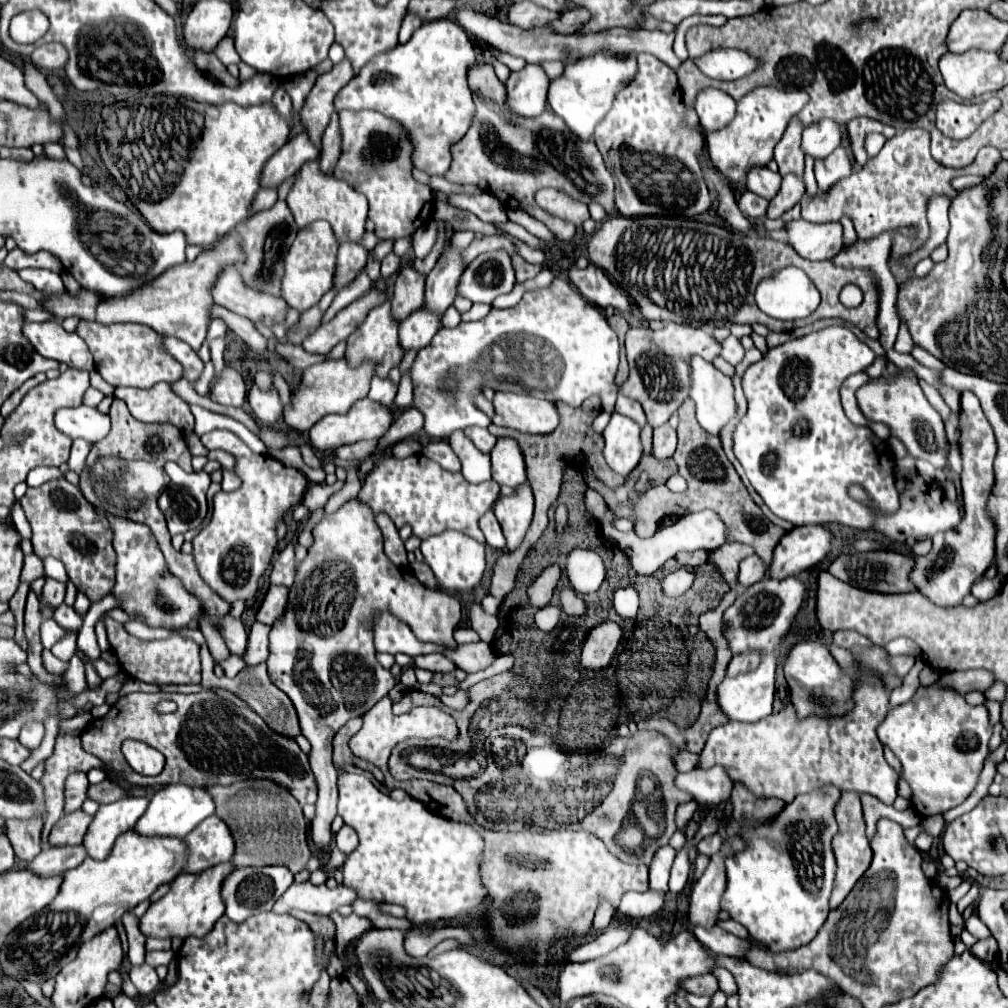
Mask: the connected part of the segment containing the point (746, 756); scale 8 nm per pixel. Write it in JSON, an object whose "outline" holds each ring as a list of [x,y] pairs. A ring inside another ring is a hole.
{"outline":[[[880,646],[874,648],[852,648],[860,666],[864,668],[862,680],[856,684],[856,708],[848,718],[804,718],[804,722],[796,722],[792,706],[784,708],[778,714],[772,714],[758,722],[736,722],[728,720],[724,726],[718,726],[710,732],[708,742],[700,754],[700,768],[710,768],[714,764],[722,764],[732,780],[744,782],[756,796],[774,796],[784,802],[792,802],[792,798],[800,792],[810,792],[822,784],[834,784],[840,790],[856,790],[868,792],[876,796],[884,804],[892,804],[896,800],[896,782],[898,774],[888,766],[882,754],[882,744],[876,736],[876,728],[888,714],[888,694],[880,680],[880,674],[892,674],[886,664],[888,652]]]}

